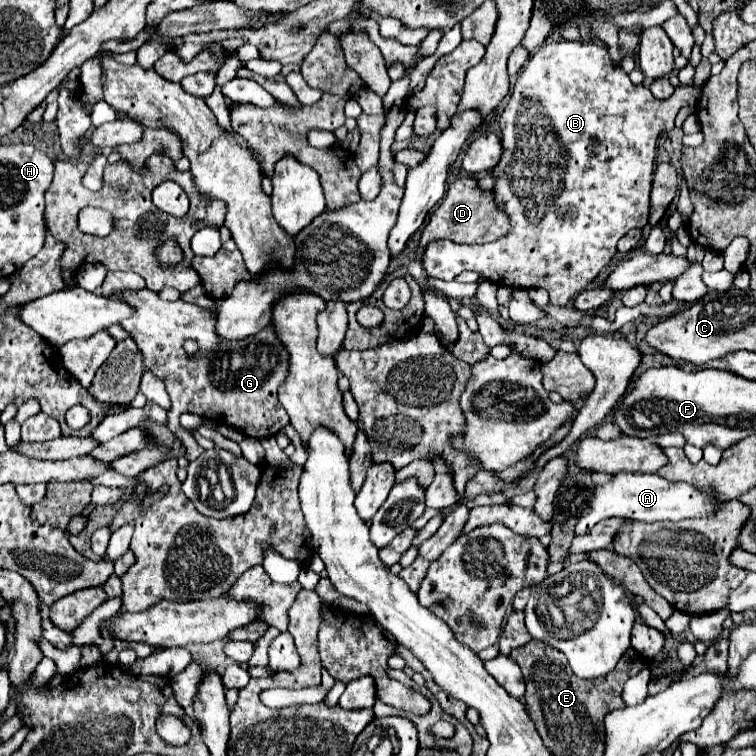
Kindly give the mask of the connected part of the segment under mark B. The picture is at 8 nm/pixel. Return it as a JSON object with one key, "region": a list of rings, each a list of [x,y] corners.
{"region":[[[560,40],[560,42],[550,42],[542,44],[534,56],[528,60],[528,64],[522,68],[518,74],[514,92],[510,96],[508,106],[504,108],[500,116],[500,130],[502,130],[502,160],[500,164],[492,170],[496,176],[496,186],[494,194],[498,204],[502,202],[502,208],[510,214],[512,228],[510,232],[490,244],[480,244],[480,246],[460,246],[450,240],[436,240],[432,246],[426,248],[424,252],[424,270],[428,276],[440,278],[440,280],[454,280],[464,270],[478,272],[480,276],[492,280],[498,286],[508,286],[508,288],[544,288],[550,294],[550,302],[554,306],[566,306],[576,294],[580,294],[596,276],[598,272],[610,262],[610,258],[616,254],[616,244],[618,240],[628,234],[632,228],[642,228],[648,222],[648,212],[650,212],[650,190],[652,190],[652,170],[654,170],[654,156],[656,156],[656,140],[664,130],[674,128],[674,118],[682,106],[694,106],[700,100],[700,90],[694,86],[680,84],[676,86],[674,94],[670,98],[658,100],[652,96],[650,88],[646,86],[634,86],[630,78],[610,62],[608,50],[600,42],[570,42],[570,40]]]}

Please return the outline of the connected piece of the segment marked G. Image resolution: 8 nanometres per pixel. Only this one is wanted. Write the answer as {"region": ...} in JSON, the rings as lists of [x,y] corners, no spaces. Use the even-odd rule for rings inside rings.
{"region":[[[148,288],[124,292],[120,298],[136,308],[136,314],[120,326],[136,340],[144,354],[146,368],[166,384],[172,402],[166,422],[168,428],[176,426],[184,412],[198,414],[216,424],[222,424],[224,420],[244,436],[258,440],[276,436],[280,428],[290,424],[288,412],[278,400],[278,388],[284,384],[284,378],[288,378],[288,350],[284,350],[280,338],[276,338],[272,324],[252,338],[224,342],[224,338],[216,334],[218,312],[200,310],[200,306],[184,300],[160,300],[158,294]],[[186,338],[192,338],[198,344],[196,358],[184,354]]]}

